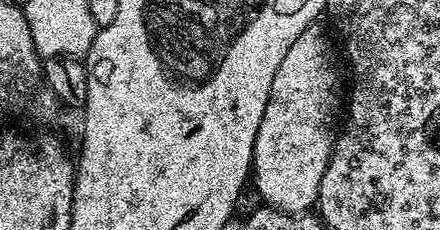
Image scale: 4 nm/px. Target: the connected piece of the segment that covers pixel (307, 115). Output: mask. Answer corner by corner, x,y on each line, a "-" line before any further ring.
317,23
308,25
303,35
291,43
287,55
283,55
283,63
279,63
279,71
275,71
275,79
271,79
271,95
263,111
263,123
259,123
259,131
255,135
252,188
253,185
257,188
264,204
284,213
307,213
316,206
319,187
323,183
323,171
327,171
327,163
333,154
333,145
339,132
339,118
343,113
341,73
333,58
333,45
319,26

